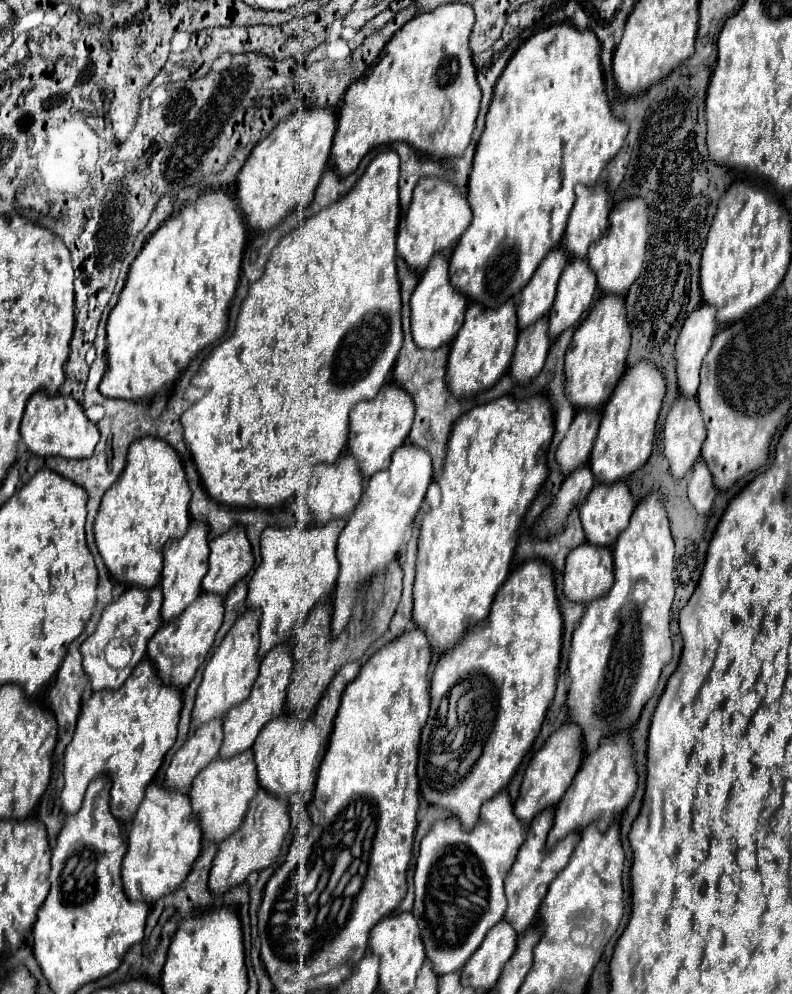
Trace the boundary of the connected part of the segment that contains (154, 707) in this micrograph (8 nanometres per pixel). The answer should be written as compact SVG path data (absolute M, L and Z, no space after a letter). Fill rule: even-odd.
M141 660L141 664L137 664L137 668L131 672L129 680L125 680L125 684L121 688L93 692L91 698L85 702L85 706L79 712L73 740L69 742L69 746L65 750L65 768L63 768L65 786L61 792L63 812L67 816L71 816L73 812L79 812L87 784L97 774L107 774L113 782L113 786L111 786L111 812L117 820L131 822L141 800L143 800L147 784L153 782L157 770L163 764L163 756L167 754L167 750L173 746L173 742L177 738L179 712L181 712L179 690L161 684L161 680L157 678L157 672L149 660Z

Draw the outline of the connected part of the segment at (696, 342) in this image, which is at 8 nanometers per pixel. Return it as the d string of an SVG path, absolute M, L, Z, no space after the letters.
M701 304L685 320L677 344L675 344L675 362L677 362L677 382L679 392L685 398L695 398L699 388L699 368L711 346L711 340L717 332L715 308Z

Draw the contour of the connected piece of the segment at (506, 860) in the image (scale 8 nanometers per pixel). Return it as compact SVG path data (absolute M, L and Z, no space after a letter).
M501 790L493 800L483 804L473 830L465 832L453 816L435 822L421 840L413 878L413 916L419 920L425 952L437 976L461 970L485 934L503 918L507 910L503 882L525 840L523 832L523 824L513 814L507 790Z

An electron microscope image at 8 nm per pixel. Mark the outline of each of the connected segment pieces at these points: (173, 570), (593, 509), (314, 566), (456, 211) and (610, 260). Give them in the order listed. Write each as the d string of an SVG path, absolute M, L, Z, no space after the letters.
M191 522L187 534L179 540L169 540L163 548L163 578L161 578L161 590L163 590L163 606L161 606L161 618L165 624L169 620L175 620L199 594L201 594L201 578L207 572L207 556L209 556L209 526L201 522Z
M625 482L597 484L579 508L587 542L611 548L627 528L633 508L635 502Z
M331 520L325 526L311 526L307 530L299 528L277 528L269 526L261 536L261 564L255 570L249 582L247 602L251 608L261 610L259 634L259 660L263 660L265 652L273 648L273 644L283 644L293 626L299 620L305 620L309 610L319 602L333 594L335 580L339 576L337 564L337 538L347 520Z
M421 178L413 192L413 202L407 210L405 230L397 236L397 252L403 256L407 266L415 272L423 272L435 254L449 250L465 232L471 220L471 208L467 198L451 184L441 178Z
M641 198L623 200L611 210L607 234L597 244L593 244L587 254L587 262L593 268L593 272L597 274L597 286L603 294L625 296L629 286L641 274L643 260L645 260L645 246L649 240L647 222L649 222L647 206L645 206L645 200L641 200Z

